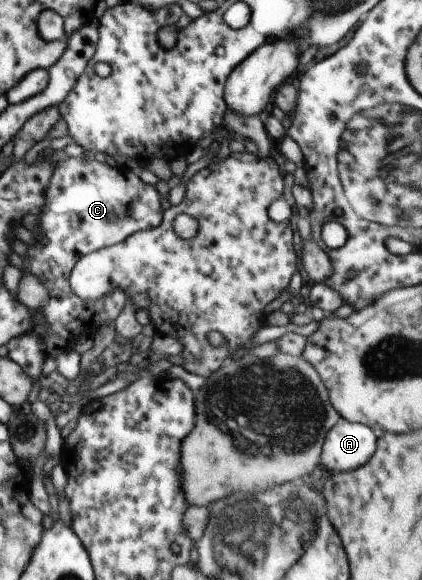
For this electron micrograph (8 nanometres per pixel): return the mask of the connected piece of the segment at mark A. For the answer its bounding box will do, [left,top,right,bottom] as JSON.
[319,419,378,474]

